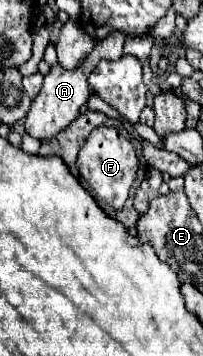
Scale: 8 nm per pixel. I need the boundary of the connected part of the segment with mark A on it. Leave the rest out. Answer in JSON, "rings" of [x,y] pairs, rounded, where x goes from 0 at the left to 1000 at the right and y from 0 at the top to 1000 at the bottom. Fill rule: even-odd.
{"rings":[[[591,93],[532,98],[522,110],[493,115],[493,126],[463,132],[463,143],[433,154],[409,177],[374,194],[345,197],[305,188],[296,177],[246,188],[246,205],[217,216],[217,239],[197,250],[197,261],[177,267],[177,278],[148,295],[148,312],[128,323],[128,368],[177,385],[177,390],[246,390],[266,385],[286,368],[325,362],[384,323],[384,306],[424,289],[424,278],[443,272],[443,239],[424,228],[453,194],[483,183],[493,166],[591,166],[611,149],[611,115],[621,104]]]}

